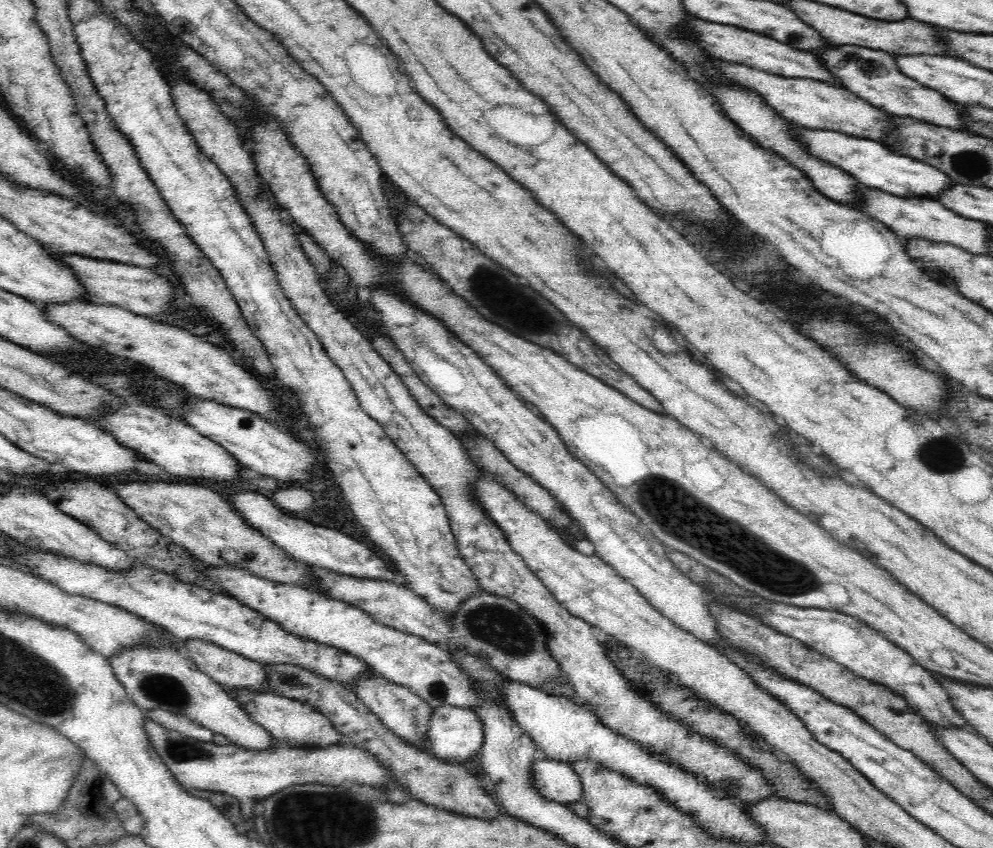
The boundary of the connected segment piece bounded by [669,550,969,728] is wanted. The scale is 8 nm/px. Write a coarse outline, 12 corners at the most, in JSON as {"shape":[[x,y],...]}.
{"shape":[[669,550],[692,582],[888,687],[968,727],[933,676],[862,620],[770,602]]}

